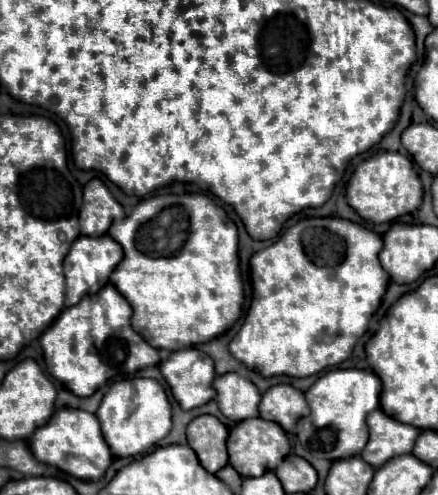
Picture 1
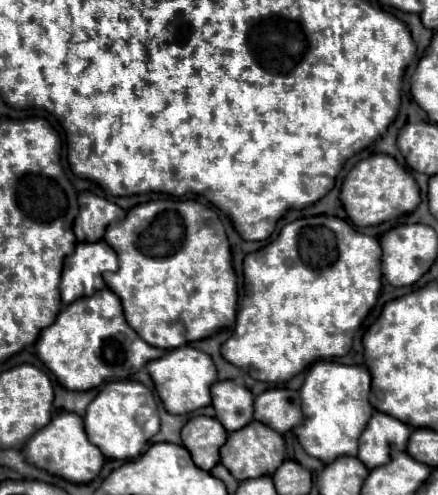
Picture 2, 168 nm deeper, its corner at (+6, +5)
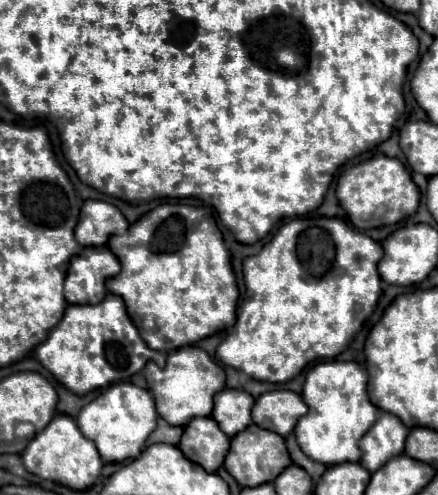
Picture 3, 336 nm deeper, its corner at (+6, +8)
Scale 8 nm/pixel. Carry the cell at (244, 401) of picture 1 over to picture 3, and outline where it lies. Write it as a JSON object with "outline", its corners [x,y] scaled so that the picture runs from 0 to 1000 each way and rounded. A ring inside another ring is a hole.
{"outline":[[[511,784],[489,800],[484,840],[502,857],[511,877],[530,885],[575,853],[575,840],[571,840],[575,816],[580,816],[580,804],[566,792]]]}

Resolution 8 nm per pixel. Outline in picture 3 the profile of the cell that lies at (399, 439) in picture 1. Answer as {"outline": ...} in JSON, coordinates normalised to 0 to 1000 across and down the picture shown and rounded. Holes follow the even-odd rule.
{"outline":[[[872,832],[854,861],[822,885],[822,937],[840,945],[840,954],[858,954],[858,945],[872,945],[895,921],[922,913],[927,881],[932,865],[913,857],[913,844]]]}

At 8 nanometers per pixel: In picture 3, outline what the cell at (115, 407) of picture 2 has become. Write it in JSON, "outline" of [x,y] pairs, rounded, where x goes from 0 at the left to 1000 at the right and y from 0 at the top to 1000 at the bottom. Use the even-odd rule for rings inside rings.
{"outline":[[[269,772],[247,780],[219,808],[196,816],[174,853],[183,873],[210,889],[237,933],[283,933],[292,925],[320,921],[329,909],[333,885],[356,865],[356,824],[342,796],[297,772]]]}

